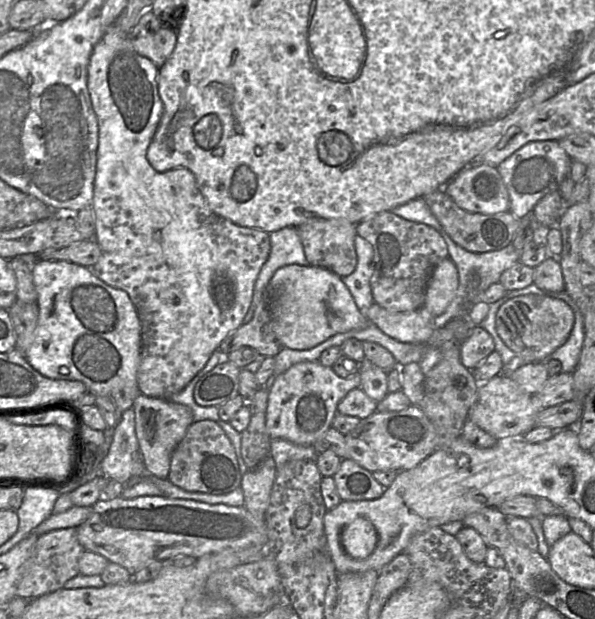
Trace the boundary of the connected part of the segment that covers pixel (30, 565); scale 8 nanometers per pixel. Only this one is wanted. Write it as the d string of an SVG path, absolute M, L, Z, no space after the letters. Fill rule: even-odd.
M77 527L52 530L38 536L35 545L31 549L30 556L19 568L19 576L16 588L16 597L34 599L39 596L55 592L63 588L65 582L79 574L79 558L85 550L77 538Z

